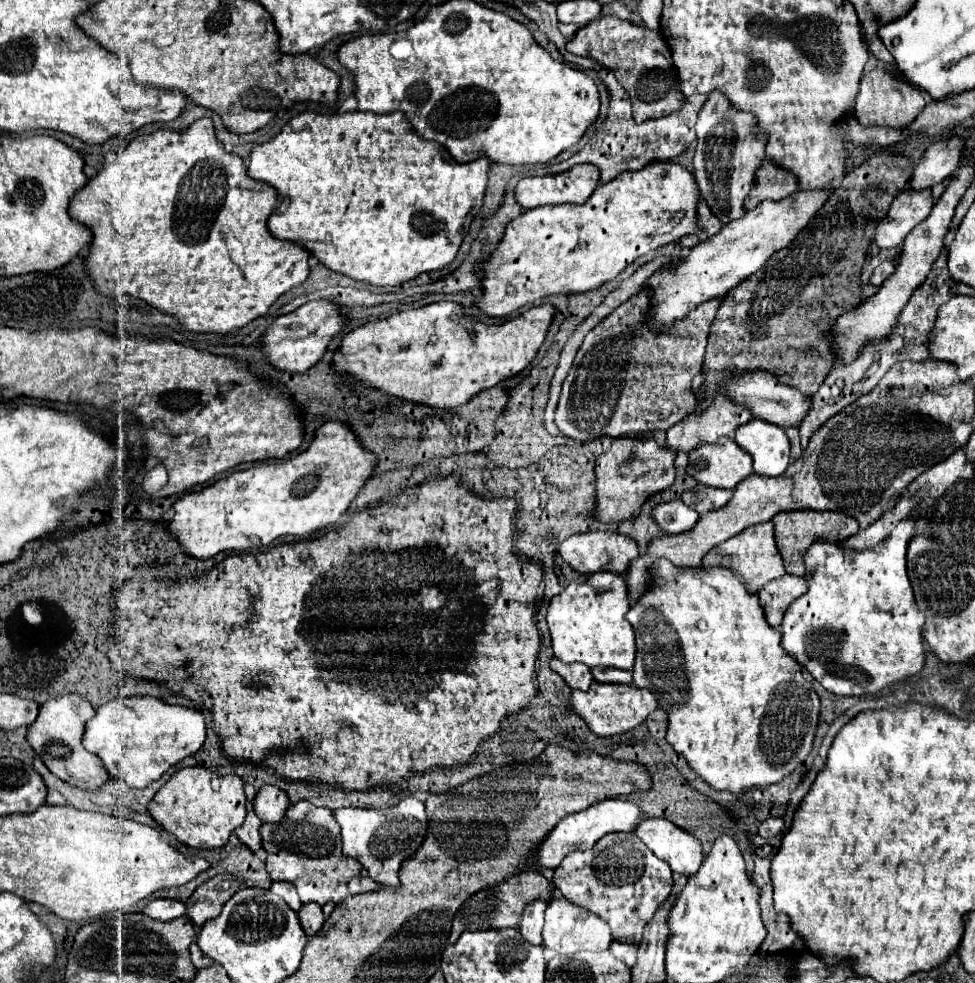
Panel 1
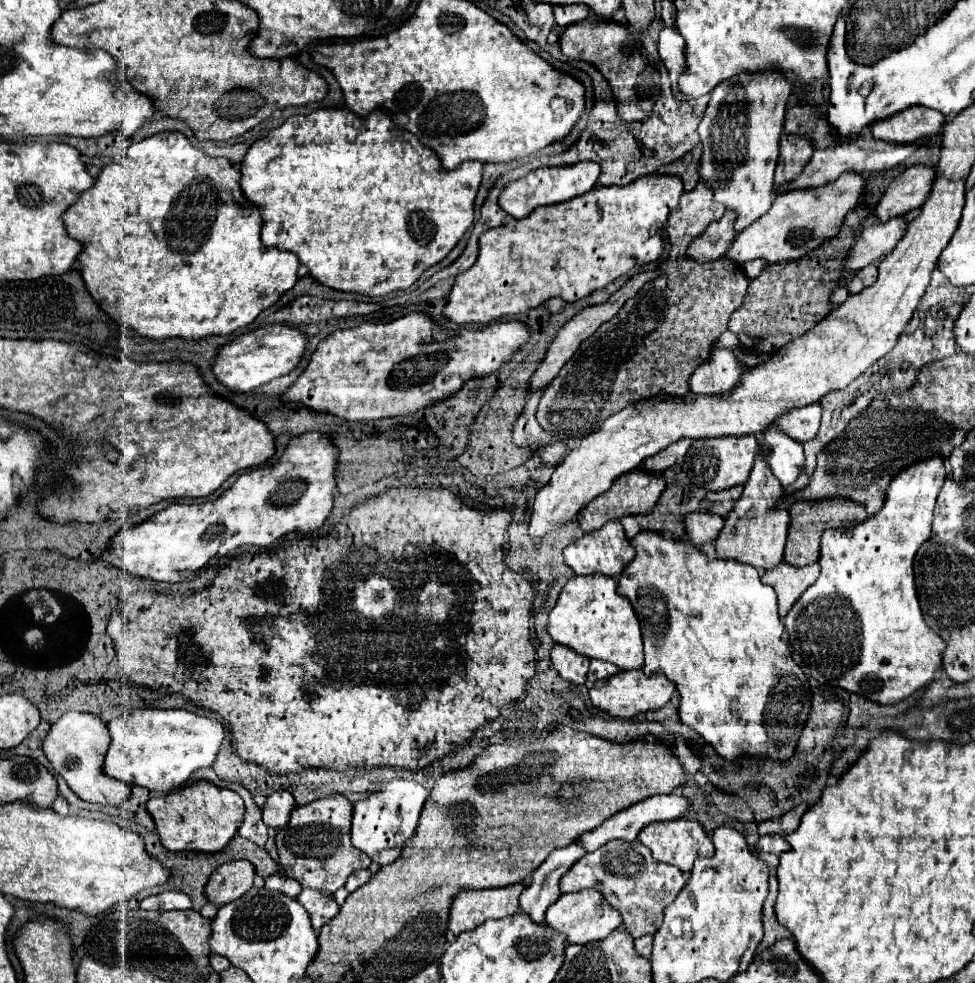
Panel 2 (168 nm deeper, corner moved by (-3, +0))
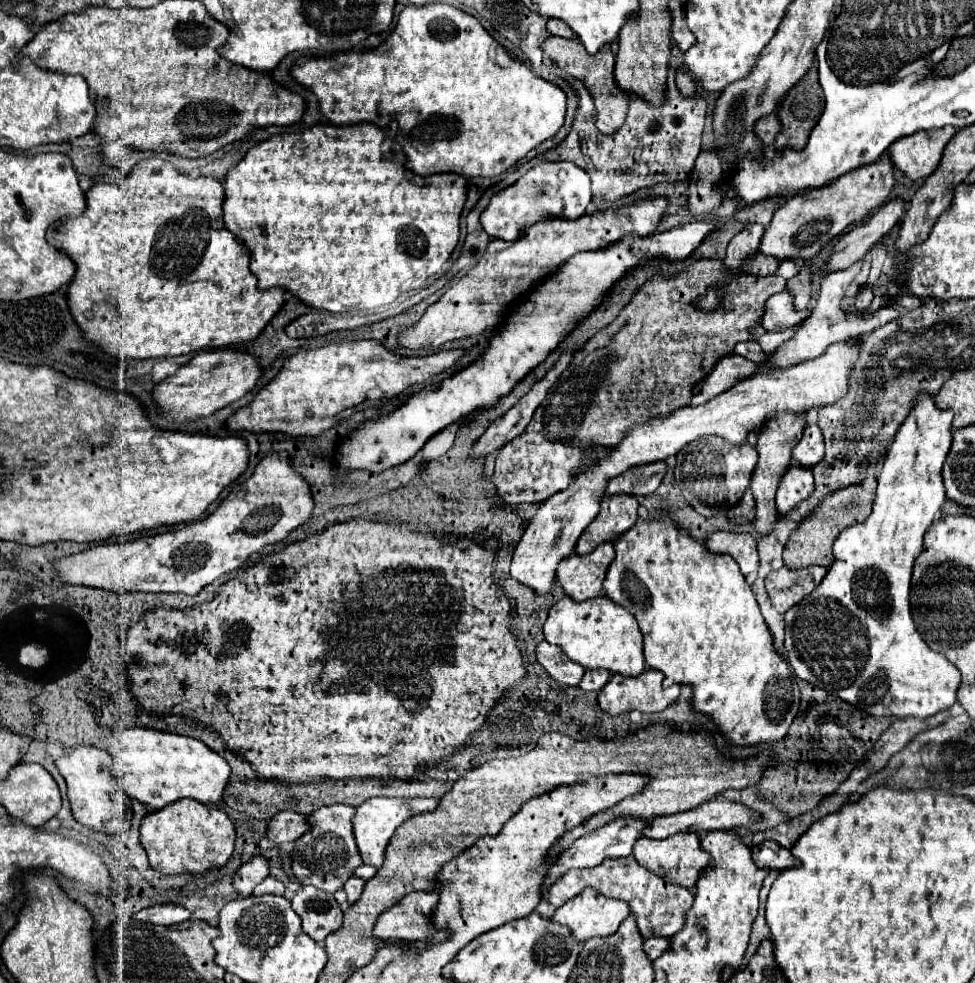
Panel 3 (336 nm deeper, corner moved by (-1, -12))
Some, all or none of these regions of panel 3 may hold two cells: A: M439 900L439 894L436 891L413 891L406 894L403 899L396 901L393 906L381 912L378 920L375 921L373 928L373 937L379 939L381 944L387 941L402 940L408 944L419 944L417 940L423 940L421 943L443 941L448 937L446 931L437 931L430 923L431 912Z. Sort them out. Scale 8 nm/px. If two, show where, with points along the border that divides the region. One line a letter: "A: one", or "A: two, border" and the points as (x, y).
A: one

